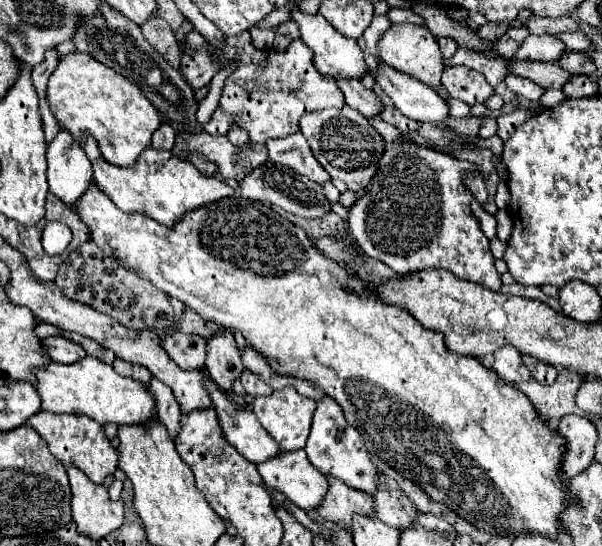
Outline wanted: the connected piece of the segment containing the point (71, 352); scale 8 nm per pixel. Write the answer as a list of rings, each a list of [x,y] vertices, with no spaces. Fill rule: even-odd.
[[[50,336],[46,342],[46,348],[54,362],[60,364],[74,364],[86,356],[84,348],[80,344],[74,344],[72,340],[66,340],[64,336]]]

